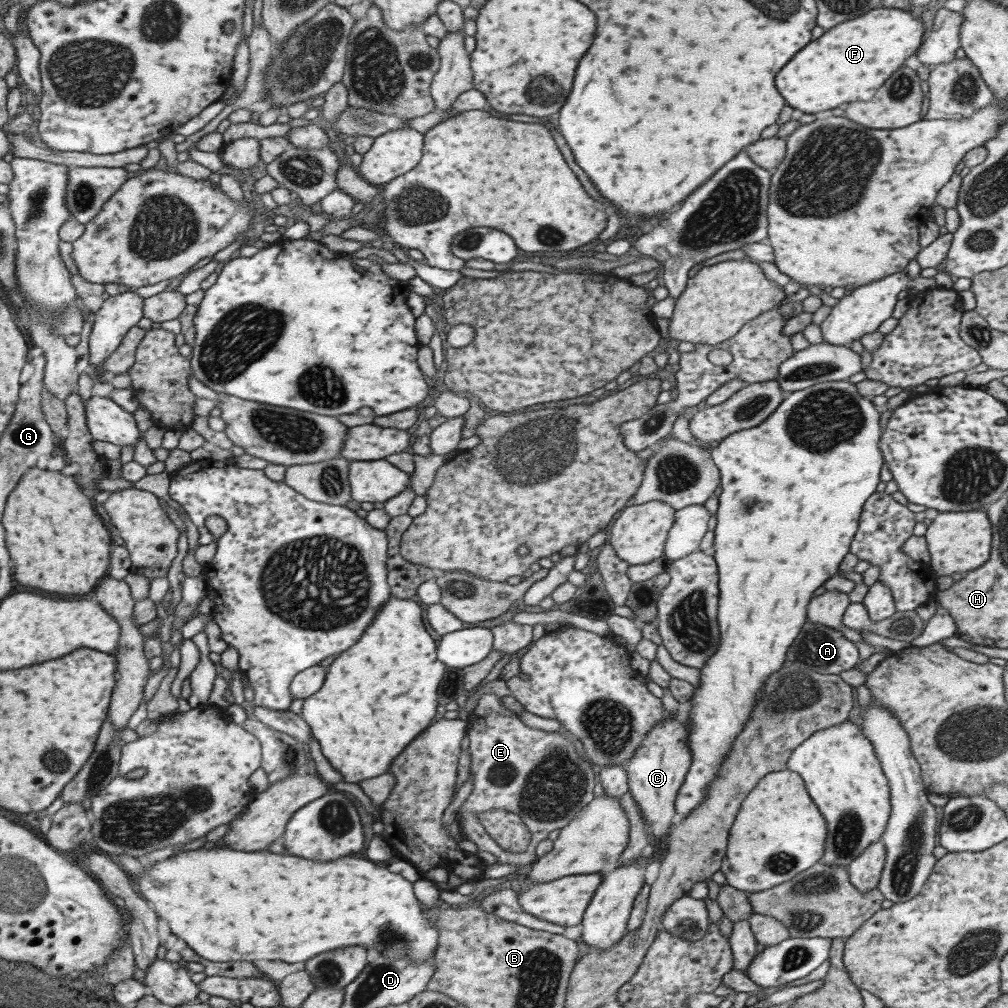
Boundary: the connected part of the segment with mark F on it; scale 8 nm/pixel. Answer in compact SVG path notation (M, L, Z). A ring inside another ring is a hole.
M881 6L869 9L853 20L829 28L817 40L811 40L805 48L801 48L801 52L797 52L797 56L793 56L793 60L789 60L789 64L785 64L785 68L777 72L775 88L783 96L787 106L805 114L817 112L823 115L821 110L831 110L839 104L847 104L855 100L865 102L897 68L903 66L905 58L917 52L917 48L922 43L921 36L923 36L923 24L921 20L915 20L909 11Z

